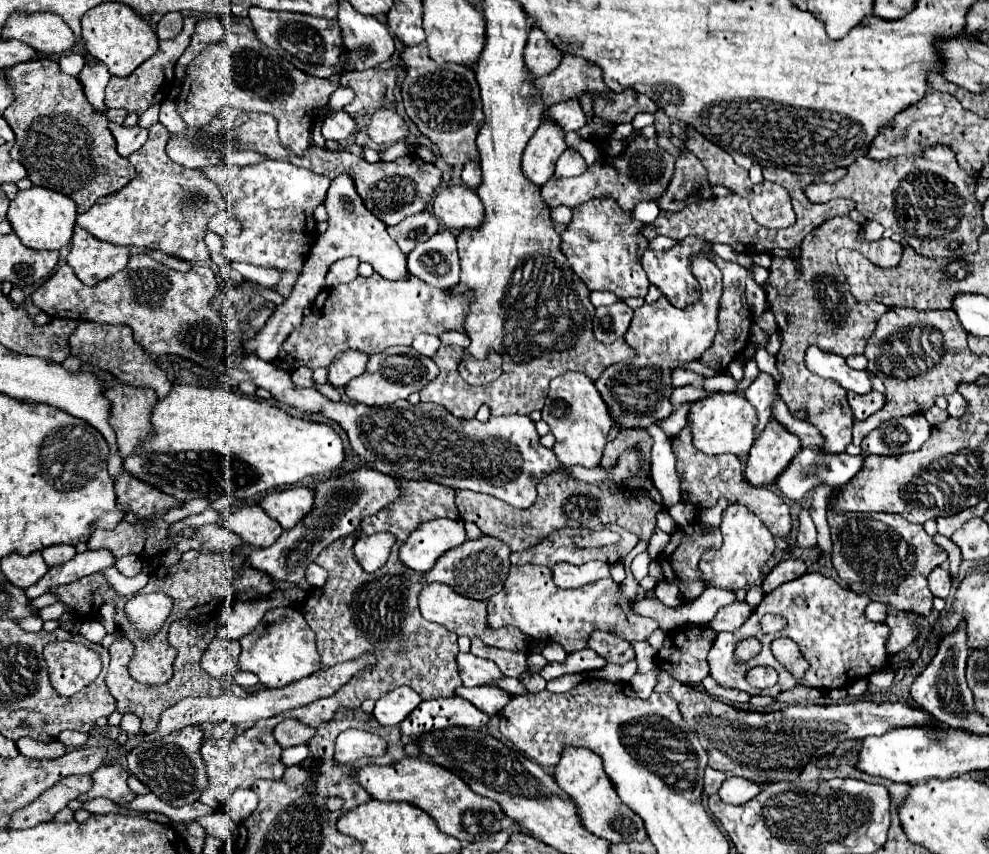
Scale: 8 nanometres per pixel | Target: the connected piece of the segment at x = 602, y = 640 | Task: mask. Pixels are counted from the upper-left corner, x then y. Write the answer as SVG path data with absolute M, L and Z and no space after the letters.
M600 630L592 632L588 640L588 648L592 648L594 652L598 652L600 656L604 656L608 662L614 662L614 664L626 664L635 660L636 656L630 642L608 632L600 632Z

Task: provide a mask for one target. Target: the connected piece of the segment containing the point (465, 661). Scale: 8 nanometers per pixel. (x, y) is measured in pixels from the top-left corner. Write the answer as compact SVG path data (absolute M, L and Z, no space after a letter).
M460 652L456 660L460 666L460 678L466 684L466 688L496 686L494 682L504 678L504 674L500 674L500 668L496 668L492 660L476 658L474 654L464 654L464 652Z

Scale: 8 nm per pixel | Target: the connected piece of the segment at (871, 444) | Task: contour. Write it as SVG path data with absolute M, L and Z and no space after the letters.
M902 416L892 418L872 430L860 444L864 454L878 454L878 456L894 456L916 452L928 440L932 426L924 418L918 416Z

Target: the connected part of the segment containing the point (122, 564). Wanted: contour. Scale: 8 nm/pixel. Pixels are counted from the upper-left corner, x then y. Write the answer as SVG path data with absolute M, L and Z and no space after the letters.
M124 556L116 562L116 568L126 576L136 576L142 572L142 562L138 556Z

